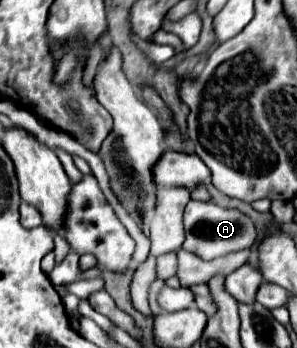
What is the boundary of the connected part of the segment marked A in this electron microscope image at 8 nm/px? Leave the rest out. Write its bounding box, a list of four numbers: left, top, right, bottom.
[184,199,258,261]

